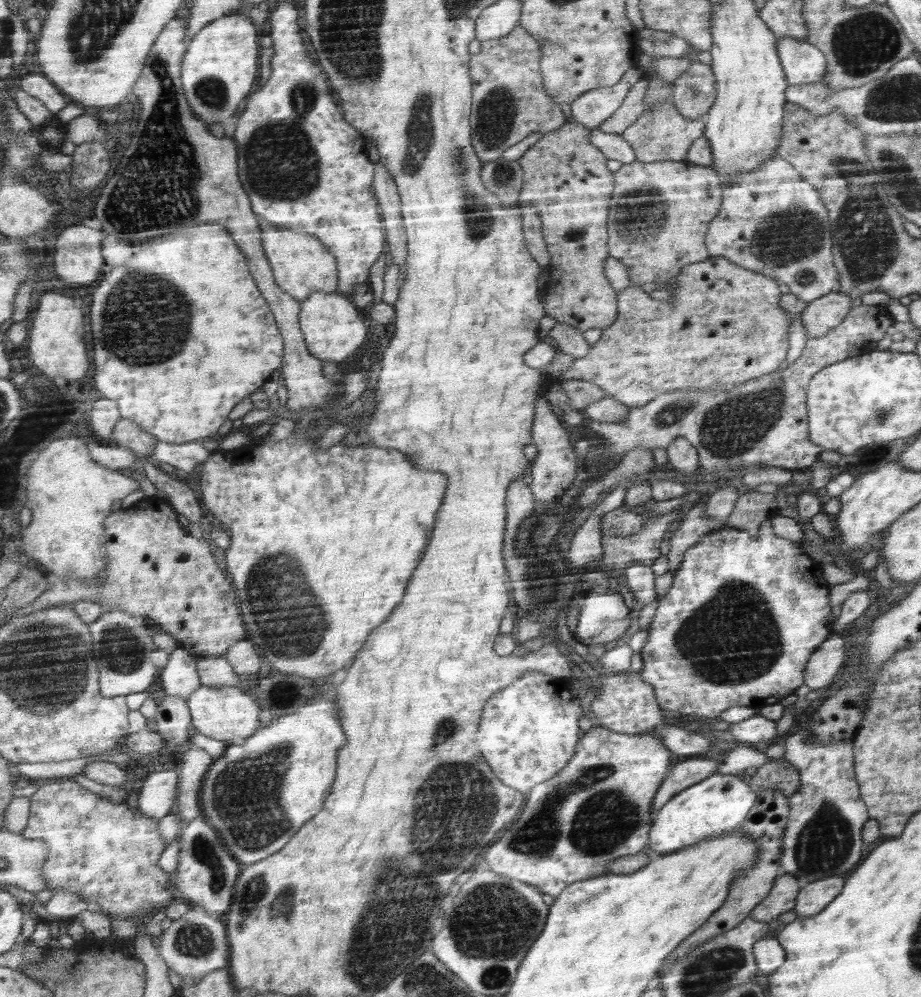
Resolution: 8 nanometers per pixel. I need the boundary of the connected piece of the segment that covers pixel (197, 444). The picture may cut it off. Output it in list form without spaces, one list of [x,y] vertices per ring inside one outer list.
[[[204,439],[190,441],[184,444],[160,441],[152,454],[151,461],[166,462],[178,469],[190,473],[196,470],[196,466],[206,463],[212,455],[211,450],[206,448]]]

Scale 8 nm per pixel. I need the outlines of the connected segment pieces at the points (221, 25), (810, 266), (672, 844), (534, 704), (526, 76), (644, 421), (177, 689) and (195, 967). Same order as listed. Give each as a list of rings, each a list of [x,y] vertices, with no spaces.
[[[244,10],[210,24],[190,43],[183,64],[183,83],[190,105],[202,121],[223,123],[236,116],[240,100],[250,92],[258,70],[258,32]]]
[[[778,155],[771,156],[766,164],[753,172],[746,172],[723,182],[722,208],[711,220],[706,245],[710,256],[722,256],[741,268],[762,273],[779,283],[788,285],[790,294],[811,303],[832,291],[838,291],[838,272],[833,264],[832,233],[828,212],[814,186],[802,180],[802,174]]]
[[[715,772],[673,796],[655,813],[655,822],[652,823],[651,830],[651,848],[654,852],[666,855],[700,843],[702,839],[734,832],[746,822],[754,806],[754,800],[756,796],[752,788],[748,788],[746,782],[736,778],[736,774]]]
[[[527,672],[516,680],[514,684],[508,684],[507,688],[499,694],[492,695],[492,704],[484,708],[484,724],[480,724],[476,746],[480,754],[492,764],[495,775],[505,785],[527,794],[531,788],[550,780],[562,771],[572,758],[580,741],[580,718],[584,716],[580,701],[572,692],[573,680],[568,677],[550,676],[542,672]]]
[[[522,25],[516,26],[511,34],[499,39],[484,41],[480,51],[471,54],[471,84],[474,96],[471,100],[470,126],[472,129],[471,144],[476,154],[484,164],[504,157],[510,146],[518,144],[532,134],[546,135],[560,130],[568,122],[560,109],[560,104],[554,97],[548,95],[542,80],[541,63],[543,58],[542,46],[536,37],[532,36]]]
[[[861,304],[851,308],[847,318],[834,327],[828,334],[821,337],[810,337],[803,354],[796,362],[784,364],[771,374],[762,375],[760,378],[750,379],[732,390],[689,390],[670,391],[657,396],[644,407],[632,407],[628,418],[624,422],[600,422],[588,420],[590,429],[603,438],[603,453],[601,458],[609,458],[622,449],[632,450],[634,447],[648,447],[653,452],[654,448],[671,446],[676,438],[684,438],[697,450],[699,466],[713,471],[716,469],[741,468],[746,466],[757,467],[777,466],[778,468],[797,469],[810,467],[817,460],[818,454],[823,450],[811,440],[810,411],[807,409],[807,391],[810,389],[812,378],[827,366],[839,363],[850,357],[868,354],[875,351],[879,340],[885,337],[886,330],[891,325],[892,319],[880,314],[878,305],[869,306]]]
[[[183,646],[171,654],[170,662],[162,672],[161,679],[169,696],[180,696],[188,701],[204,686],[198,656]]]
[[[192,908],[186,916],[173,921],[172,926],[163,932],[157,942],[160,954],[168,966],[189,980],[194,977],[202,979],[215,970],[229,968],[231,964],[232,943],[226,918],[211,914],[207,909]]]

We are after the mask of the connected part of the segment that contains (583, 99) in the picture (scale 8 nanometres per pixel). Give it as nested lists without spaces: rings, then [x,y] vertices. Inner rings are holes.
[[[636,65],[618,84],[587,91],[571,102],[572,120],[584,126],[597,127],[610,118],[622,104],[630,86],[643,78],[643,70]]]

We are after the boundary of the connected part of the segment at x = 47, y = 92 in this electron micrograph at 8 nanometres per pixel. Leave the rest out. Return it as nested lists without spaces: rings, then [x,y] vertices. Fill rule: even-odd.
[[[39,73],[27,74],[19,83],[22,90],[28,92],[30,96],[44,101],[44,104],[54,113],[64,110],[66,106],[70,106],[72,103],[77,103],[72,96],[60,89],[46,74],[44,76]]]

